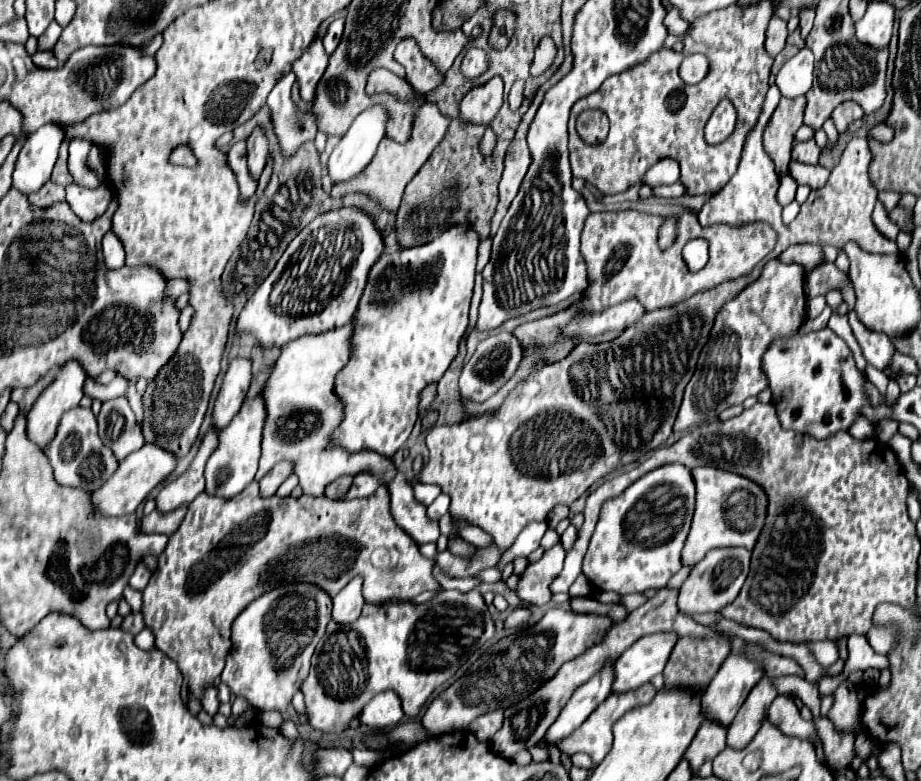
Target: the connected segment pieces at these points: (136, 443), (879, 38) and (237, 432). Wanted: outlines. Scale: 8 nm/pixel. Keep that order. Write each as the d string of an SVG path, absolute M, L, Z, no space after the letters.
M125 397L105 401L99 421L99 437L113 451L117 459L125 459L131 451L143 447L141 427L135 421L135 415Z
M871 1L863 19L855 23L857 39L871 47L887 47L893 31L895 9L885 1Z
M257 395L253 399L247 399L241 405L239 413L233 417L233 421L219 431L219 445L205 467L205 491L209 495L231 499L253 481L261 455L261 435L265 417L267 417L265 401L261 395Z

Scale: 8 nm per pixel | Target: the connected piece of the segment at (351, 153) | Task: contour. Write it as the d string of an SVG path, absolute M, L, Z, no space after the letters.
M383 105L361 111L329 157L329 175L333 181L347 181L367 167L385 137L387 121L389 111Z

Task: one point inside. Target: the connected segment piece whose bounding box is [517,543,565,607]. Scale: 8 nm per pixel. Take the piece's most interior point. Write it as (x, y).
(533, 589)

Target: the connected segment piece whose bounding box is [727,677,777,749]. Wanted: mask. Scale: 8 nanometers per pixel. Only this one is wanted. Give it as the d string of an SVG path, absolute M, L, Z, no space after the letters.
M763 677L751 689L749 697L745 699L743 707L739 709L737 717L733 719L733 723L727 729L727 741L729 741L727 745L729 747L735 747L735 749L747 747L747 743L755 737L761 723L765 721L767 709L775 697L777 697L777 691L775 691L771 679Z

